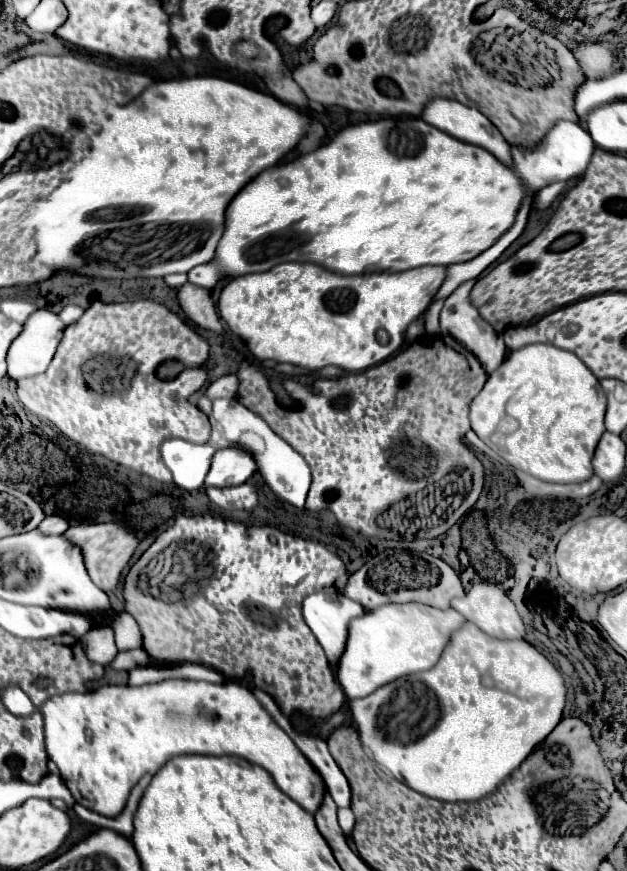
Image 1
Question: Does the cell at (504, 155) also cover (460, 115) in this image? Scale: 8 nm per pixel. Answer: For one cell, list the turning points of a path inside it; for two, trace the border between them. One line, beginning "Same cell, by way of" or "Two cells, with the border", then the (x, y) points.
Same cell, by way of (481, 137)

